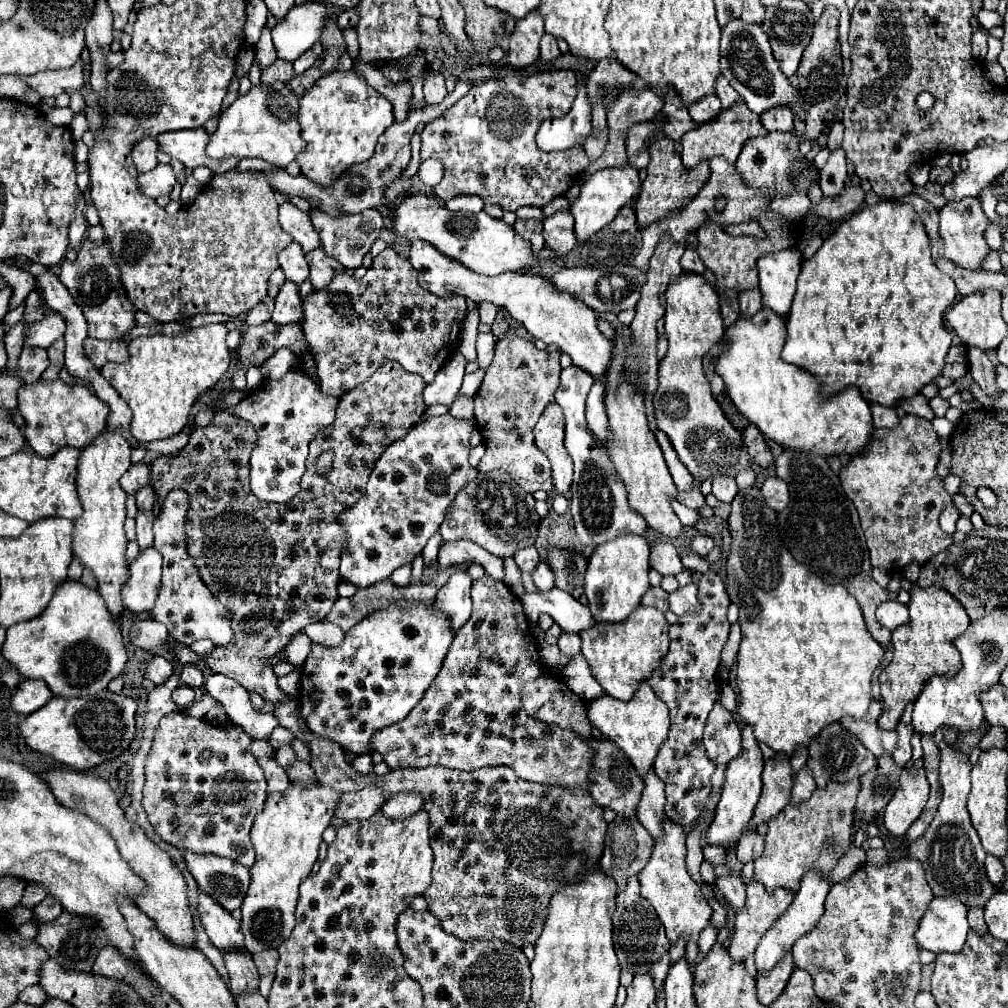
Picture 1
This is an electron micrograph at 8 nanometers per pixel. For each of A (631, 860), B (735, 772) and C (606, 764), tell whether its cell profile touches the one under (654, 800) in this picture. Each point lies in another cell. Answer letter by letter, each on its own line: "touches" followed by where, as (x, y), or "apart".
A: touches (644, 827)
B: apart
C: touches (640, 797)

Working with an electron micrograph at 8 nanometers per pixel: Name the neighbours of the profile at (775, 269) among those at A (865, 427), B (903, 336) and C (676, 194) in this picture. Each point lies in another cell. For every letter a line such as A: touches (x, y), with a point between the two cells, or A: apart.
A: touches (773, 312)
B: touches (795, 288)
C: apart

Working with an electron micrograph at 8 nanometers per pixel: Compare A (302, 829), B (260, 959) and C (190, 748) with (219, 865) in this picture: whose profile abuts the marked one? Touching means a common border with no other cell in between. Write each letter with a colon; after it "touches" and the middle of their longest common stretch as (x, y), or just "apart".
A: touches (248, 887)
B: apart
C: touches (219, 855)

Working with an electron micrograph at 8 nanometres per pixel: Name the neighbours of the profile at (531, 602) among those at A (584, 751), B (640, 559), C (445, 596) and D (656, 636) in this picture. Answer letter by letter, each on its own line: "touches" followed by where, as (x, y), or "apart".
A: touches (524, 613)
B: touches (591, 614)
C: apart
D: touches (587, 628)

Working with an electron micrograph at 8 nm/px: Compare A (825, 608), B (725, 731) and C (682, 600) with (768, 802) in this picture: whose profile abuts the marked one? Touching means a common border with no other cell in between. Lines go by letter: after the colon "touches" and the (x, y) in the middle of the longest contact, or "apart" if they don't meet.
A: touches (783, 753)
B: apart
C: apart

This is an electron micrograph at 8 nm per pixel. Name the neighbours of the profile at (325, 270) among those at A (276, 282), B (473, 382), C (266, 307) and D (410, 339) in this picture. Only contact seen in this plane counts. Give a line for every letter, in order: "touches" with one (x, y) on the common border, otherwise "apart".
A: apart
B: apart
C: apart
D: touches (330, 281)

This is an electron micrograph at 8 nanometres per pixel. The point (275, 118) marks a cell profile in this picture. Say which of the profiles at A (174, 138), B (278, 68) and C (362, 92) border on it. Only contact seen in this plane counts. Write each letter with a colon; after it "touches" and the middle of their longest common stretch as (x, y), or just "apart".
A: touches (215, 158)
B: touches (275, 82)
C: touches (300, 130)

